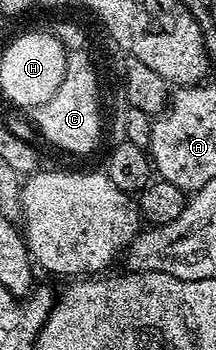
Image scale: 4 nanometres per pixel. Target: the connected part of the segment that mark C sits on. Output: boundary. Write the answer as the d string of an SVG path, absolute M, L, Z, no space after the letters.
M62 77L62 85L40 107L31 112L40 135L52 147L72 155L88 155L100 143L100 87L98 77Z

